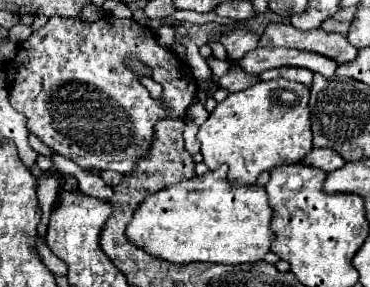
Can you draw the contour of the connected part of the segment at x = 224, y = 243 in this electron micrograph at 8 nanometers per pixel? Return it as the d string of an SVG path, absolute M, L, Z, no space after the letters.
M220 166L218 170L210 170L204 176L172 184L144 198L134 210L130 224L126 226L126 238L130 244L158 260L168 260L182 266L188 266L192 262L246 264L260 262L266 256L266 252L270 252L270 242L274 238L270 234L270 218L272 210L268 206L268 196L264 188L230 184L226 178L226 166Z

